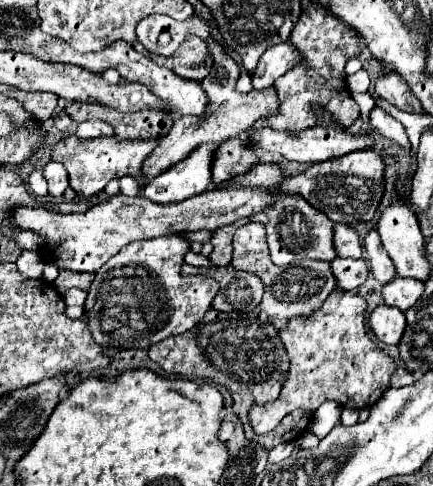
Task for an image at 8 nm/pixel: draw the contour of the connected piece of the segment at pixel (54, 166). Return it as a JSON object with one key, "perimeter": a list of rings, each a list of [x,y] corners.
{"perimeter":[[[49,160],[43,166],[43,174],[45,174],[47,184],[49,184],[49,196],[61,196],[65,192],[65,188],[69,186],[67,170],[65,170],[65,166],[61,162]]]}

